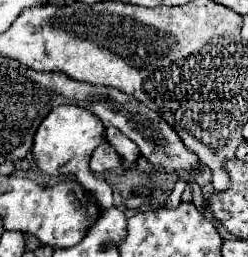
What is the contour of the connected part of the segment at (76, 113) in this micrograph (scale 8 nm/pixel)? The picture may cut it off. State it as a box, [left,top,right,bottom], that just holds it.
[33,106,113,210]

